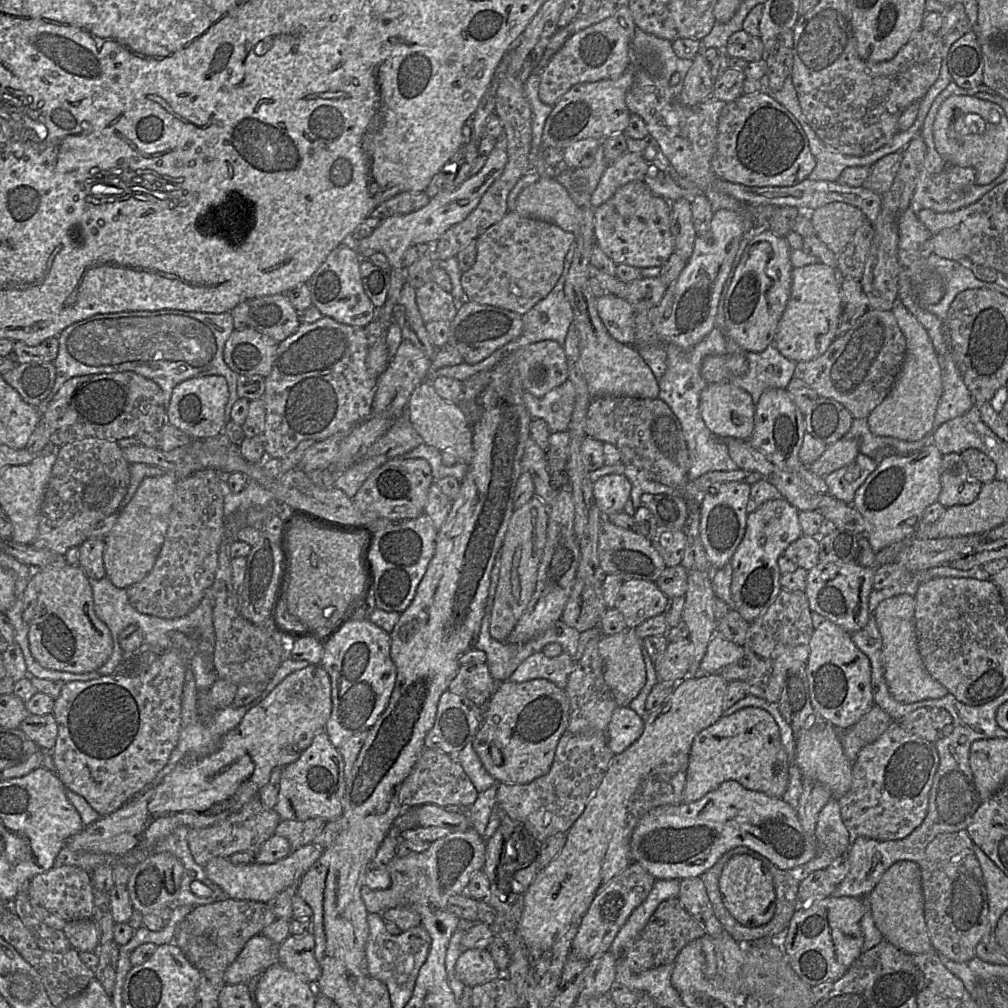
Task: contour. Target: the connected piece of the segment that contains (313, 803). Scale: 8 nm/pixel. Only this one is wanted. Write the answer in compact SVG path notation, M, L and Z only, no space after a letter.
M318 732L300 757L283 767L274 810L282 820L305 821L320 817L327 822L340 818L346 785L343 768L344 762L339 750L331 744L326 732Z

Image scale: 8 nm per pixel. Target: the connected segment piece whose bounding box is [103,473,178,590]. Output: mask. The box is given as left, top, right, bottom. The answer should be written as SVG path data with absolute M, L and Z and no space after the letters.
M170 473L146 477L132 500L118 512L117 522L104 539L103 554L105 577L115 587L126 590L141 582L152 570L168 530L177 480Z

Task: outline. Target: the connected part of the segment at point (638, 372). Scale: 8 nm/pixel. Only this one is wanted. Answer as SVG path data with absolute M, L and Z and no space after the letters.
M585 207L579 229L575 234L576 249L566 276L564 293L569 301L574 324L579 335L579 357L582 376L586 381L591 398L598 396L629 396L635 398L658 398L658 379L632 345L615 340L600 319L596 297L589 285L588 267L594 240L594 208Z

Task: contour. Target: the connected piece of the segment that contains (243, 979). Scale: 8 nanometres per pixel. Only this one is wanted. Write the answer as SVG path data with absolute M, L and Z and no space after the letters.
M261 933L251 937L225 971L225 983L247 984L252 978L259 977L276 962L277 948L278 945Z

